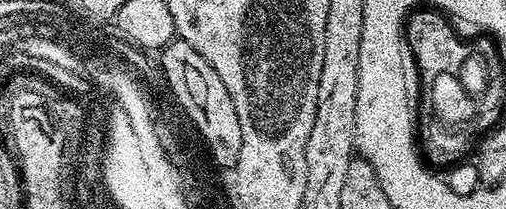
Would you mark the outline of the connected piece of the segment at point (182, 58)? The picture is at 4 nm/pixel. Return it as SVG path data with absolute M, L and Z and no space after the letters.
M179 40L169 42L158 55L165 62L168 76L183 99L184 107L192 111L192 117L196 118L208 141L212 142L216 158L229 168L234 168L242 152L242 128L238 124L238 112L234 112L234 100L230 100L226 84L218 80L218 72L214 72L214 68L210 68L210 64L206 64L206 60L202 60L202 56L190 48L190 44Z

